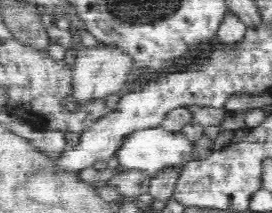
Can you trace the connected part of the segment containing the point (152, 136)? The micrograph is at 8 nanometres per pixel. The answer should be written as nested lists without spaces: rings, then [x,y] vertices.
[[[162,126],[135,131],[124,137],[124,143],[116,151],[115,157],[123,169],[139,169],[146,171],[151,179],[158,175],[164,167],[183,167],[189,161],[196,159],[194,143],[182,132],[169,132]]]

